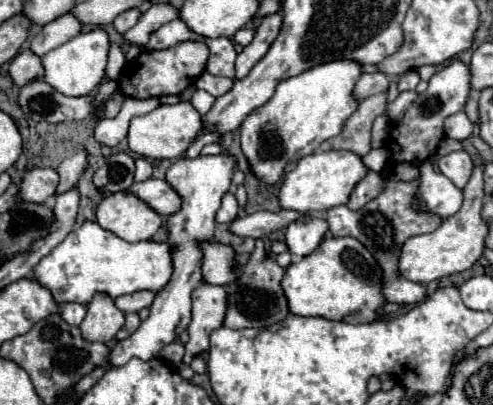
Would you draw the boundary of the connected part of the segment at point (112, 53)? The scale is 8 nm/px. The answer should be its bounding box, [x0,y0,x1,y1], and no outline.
[105,46,125,80]

